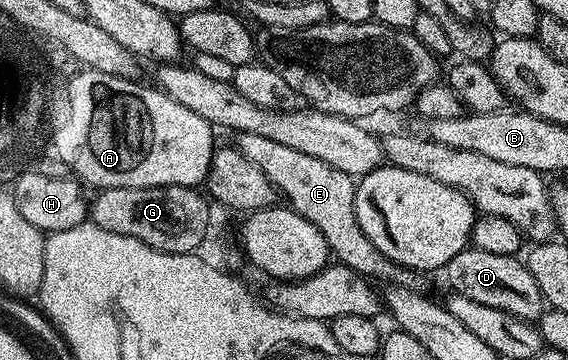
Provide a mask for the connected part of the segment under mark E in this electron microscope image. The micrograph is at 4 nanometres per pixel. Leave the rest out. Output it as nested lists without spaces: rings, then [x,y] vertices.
[[[241,133],[235,138],[234,145],[270,179],[277,194],[286,200],[287,208],[292,209],[306,223],[314,223],[318,231],[322,231],[322,239],[326,239],[328,252],[339,264],[358,271],[364,277],[375,282],[391,283],[410,287],[410,291],[421,291],[425,288],[423,272],[408,269],[404,265],[396,265],[389,257],[382,255],[370,239],[366,239],[366,231],[358,227],[356,214],[356,181],[346,171],[338,171],[338,167],[330,167],[330,163],[322,163],[322,159],[314,159],[314,155],[305,155],[302,151],[294,151],[294,147],[286,147],[286,143],[274,143],[274,139],[265,139],[262,135]]]

